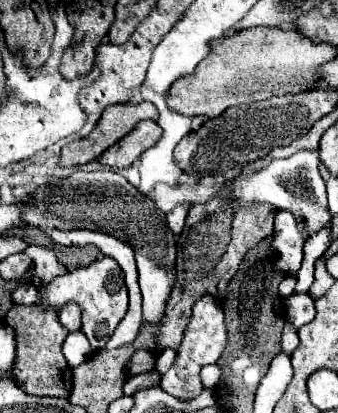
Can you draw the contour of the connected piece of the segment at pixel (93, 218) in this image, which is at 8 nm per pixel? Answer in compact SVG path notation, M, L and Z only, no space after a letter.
M107 169L107 171L95 171L95 173L75 173L67 179L59 179L59 183L53 185L41 185L35 189L33 195L27 195L23 199L25 203L31 203L31 211L27 211L27 221L29 225L35 227L59 227L59 229L91 229L91 231L101 231L107 235L117 237L119 241L127 243L135 251L137 259L137 269L139 269L139 287L143 293L143 325L151 327L161 327L161 319L165 317L165 307L171 295L171 289L177 279L175 271L175 235L167 227L165 213L155 207L155 201L139 193L123 175Z

